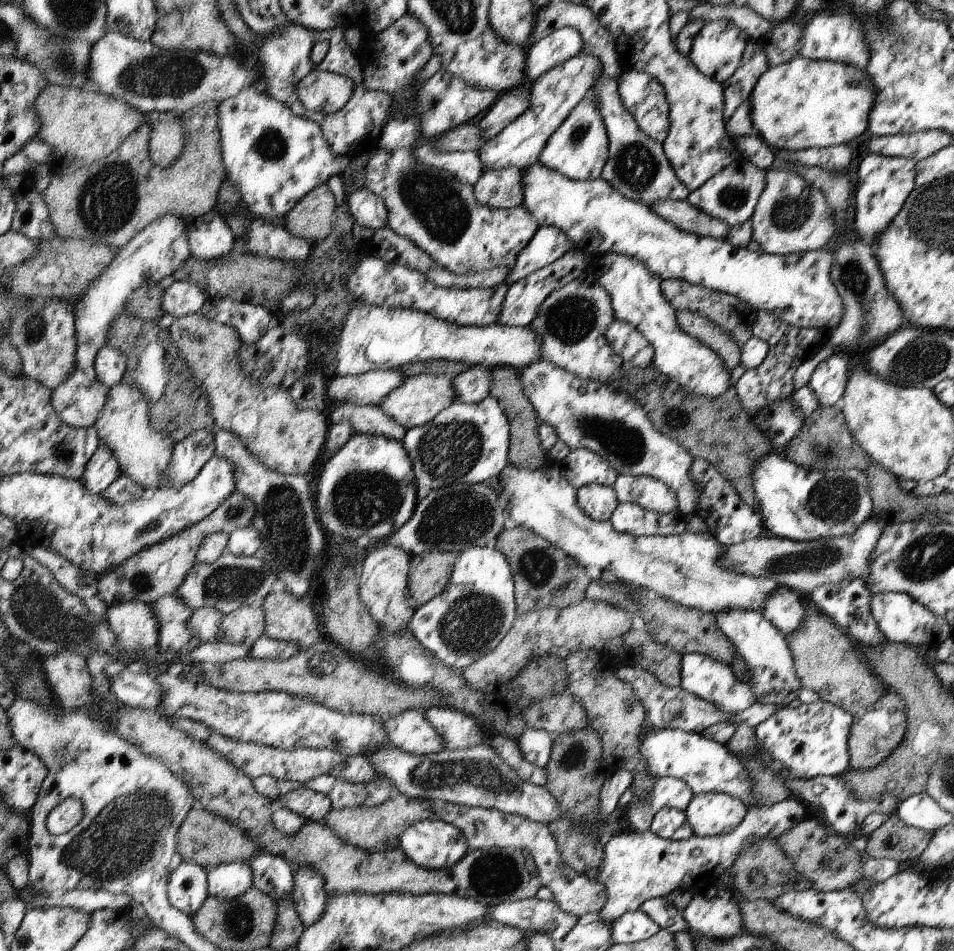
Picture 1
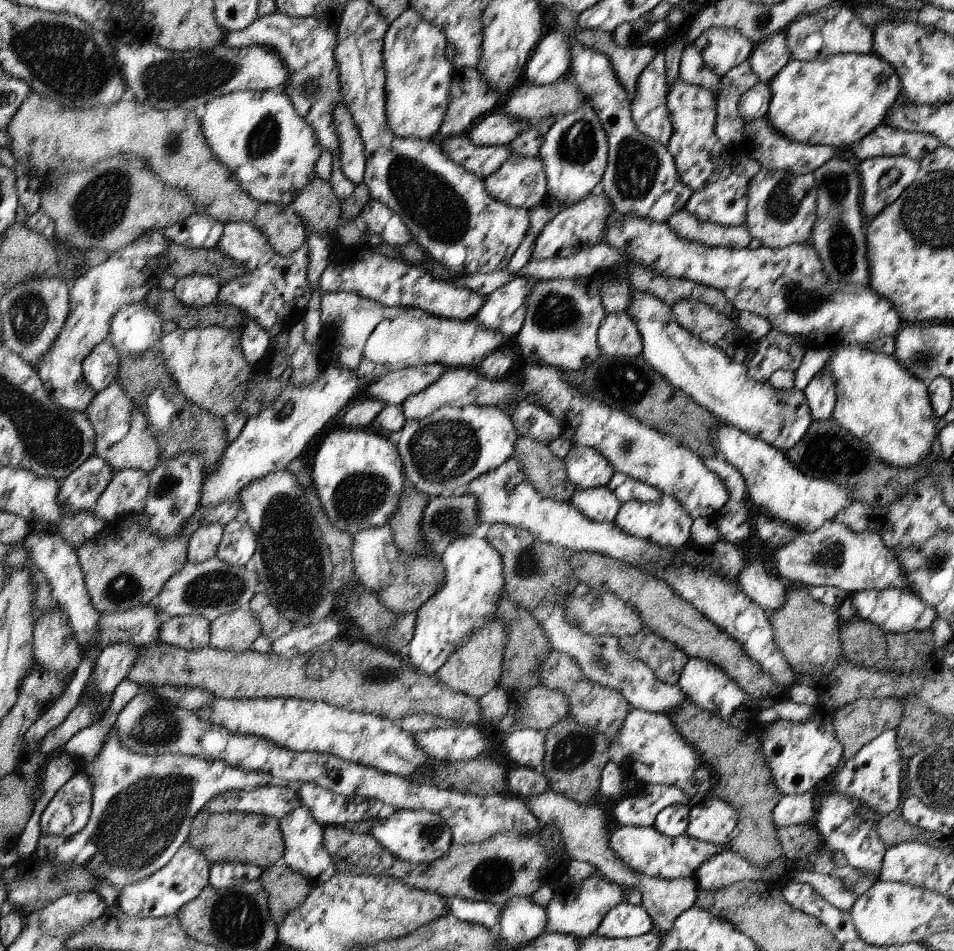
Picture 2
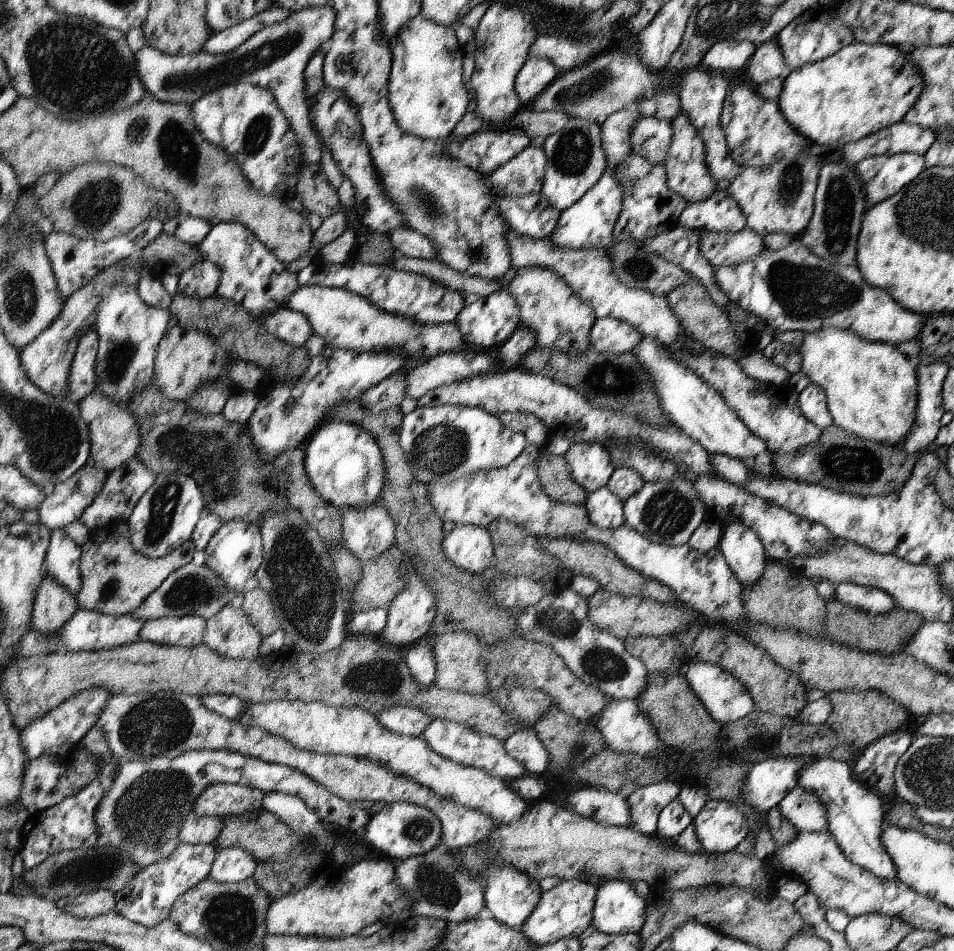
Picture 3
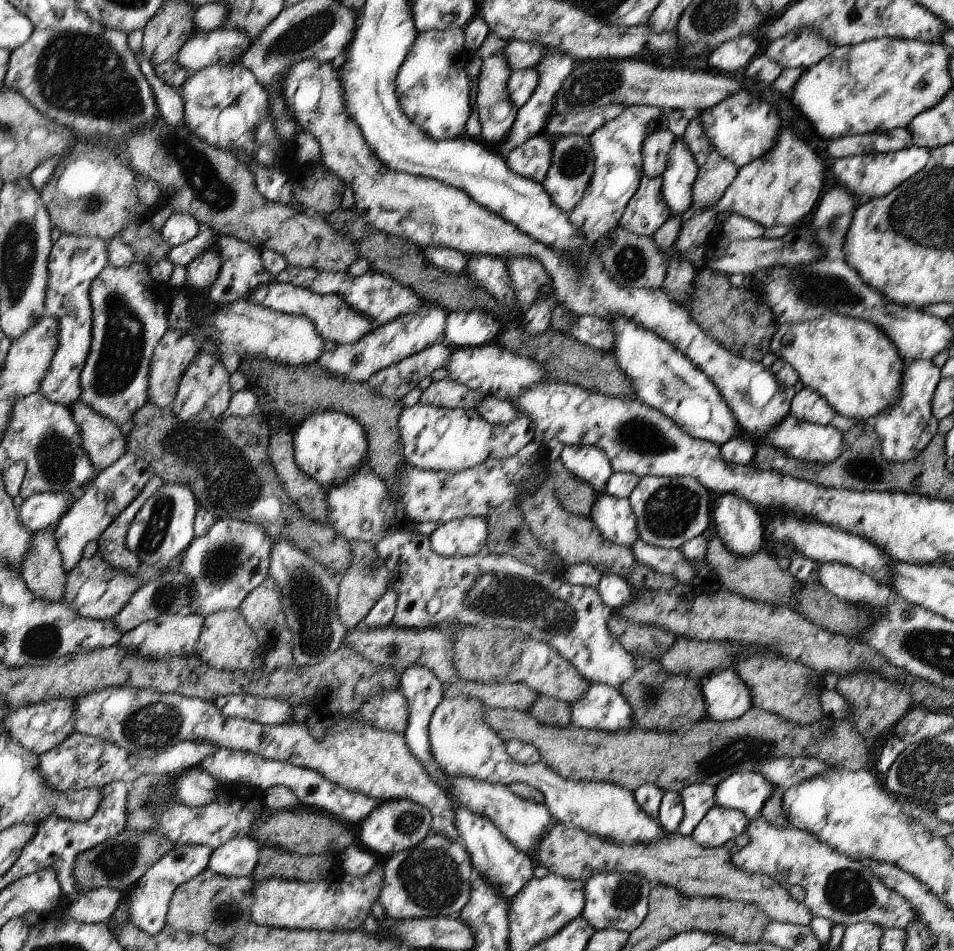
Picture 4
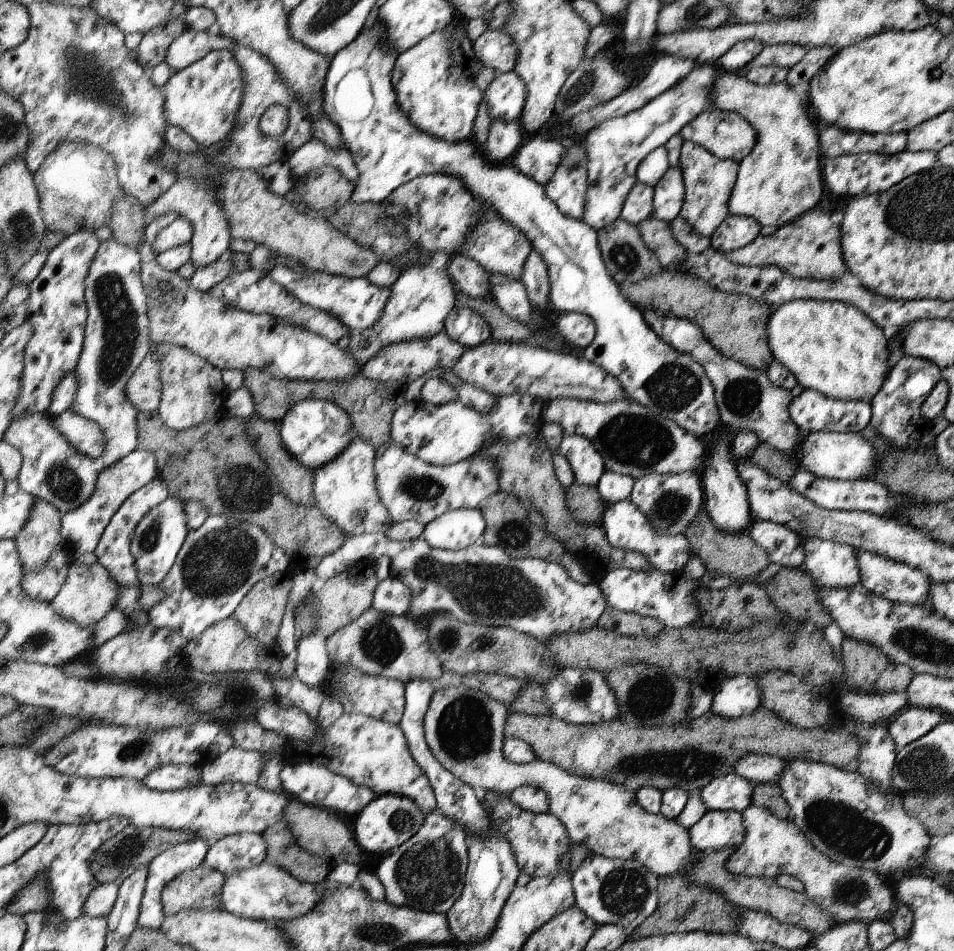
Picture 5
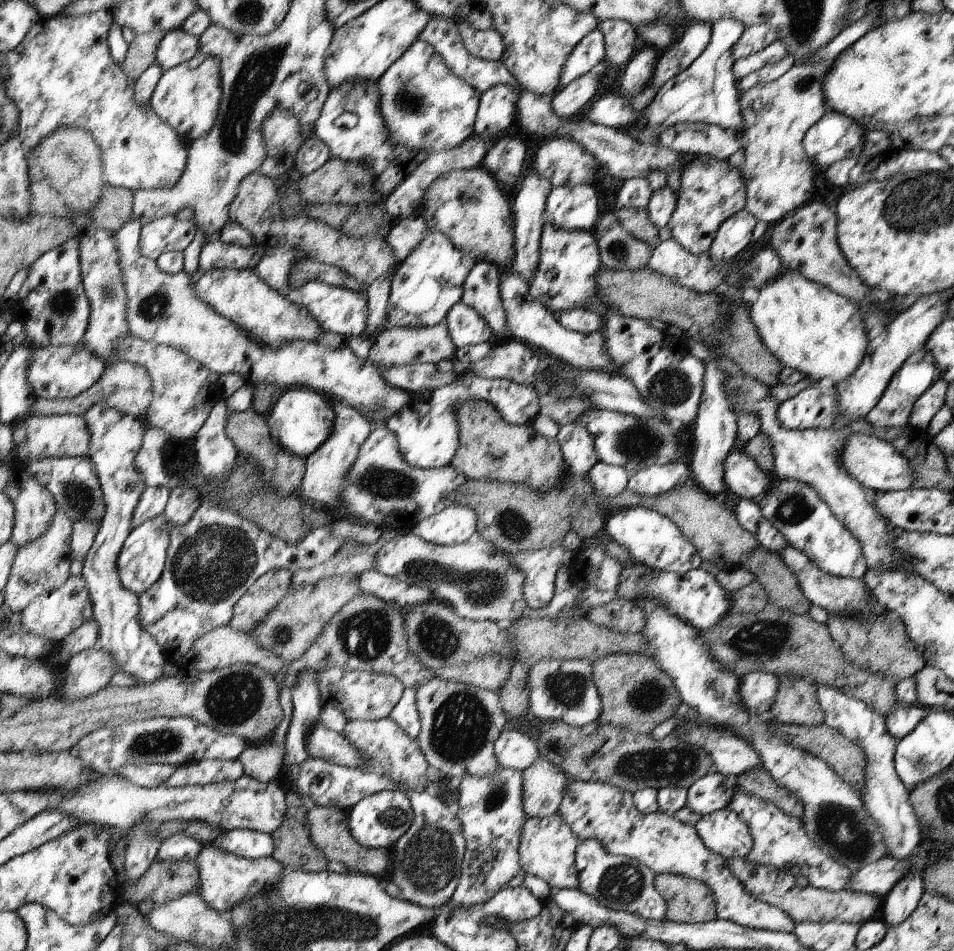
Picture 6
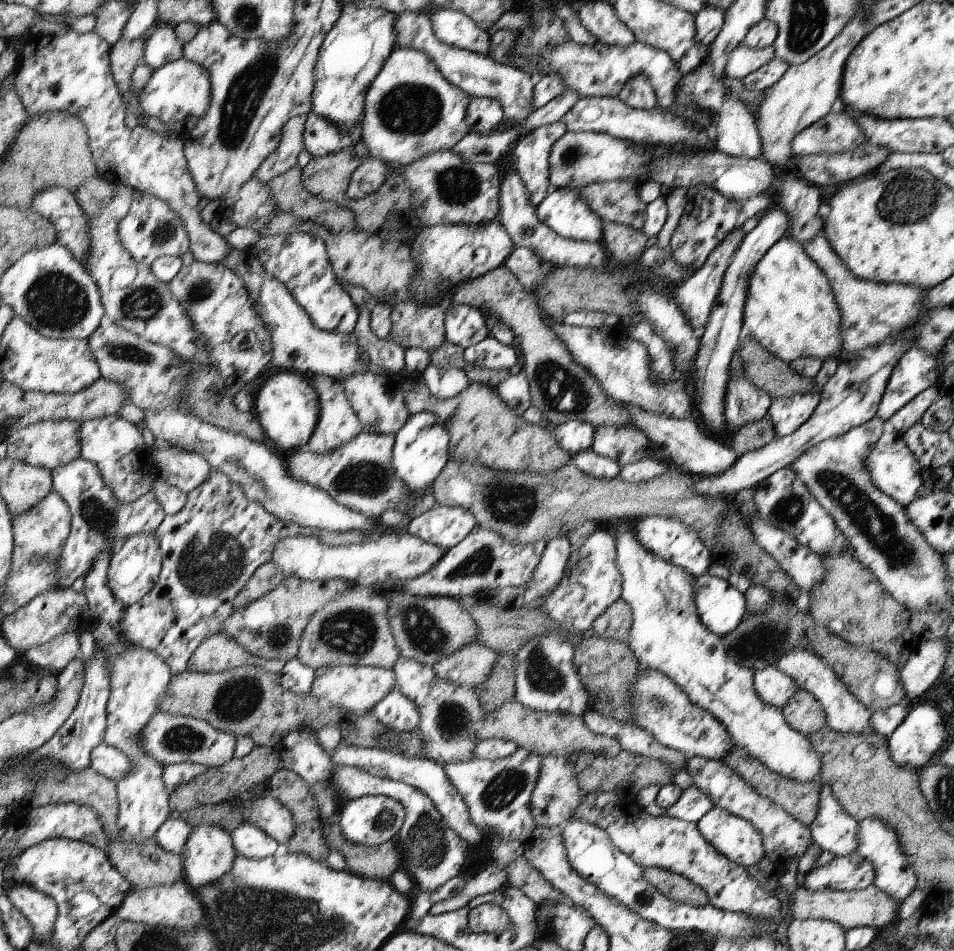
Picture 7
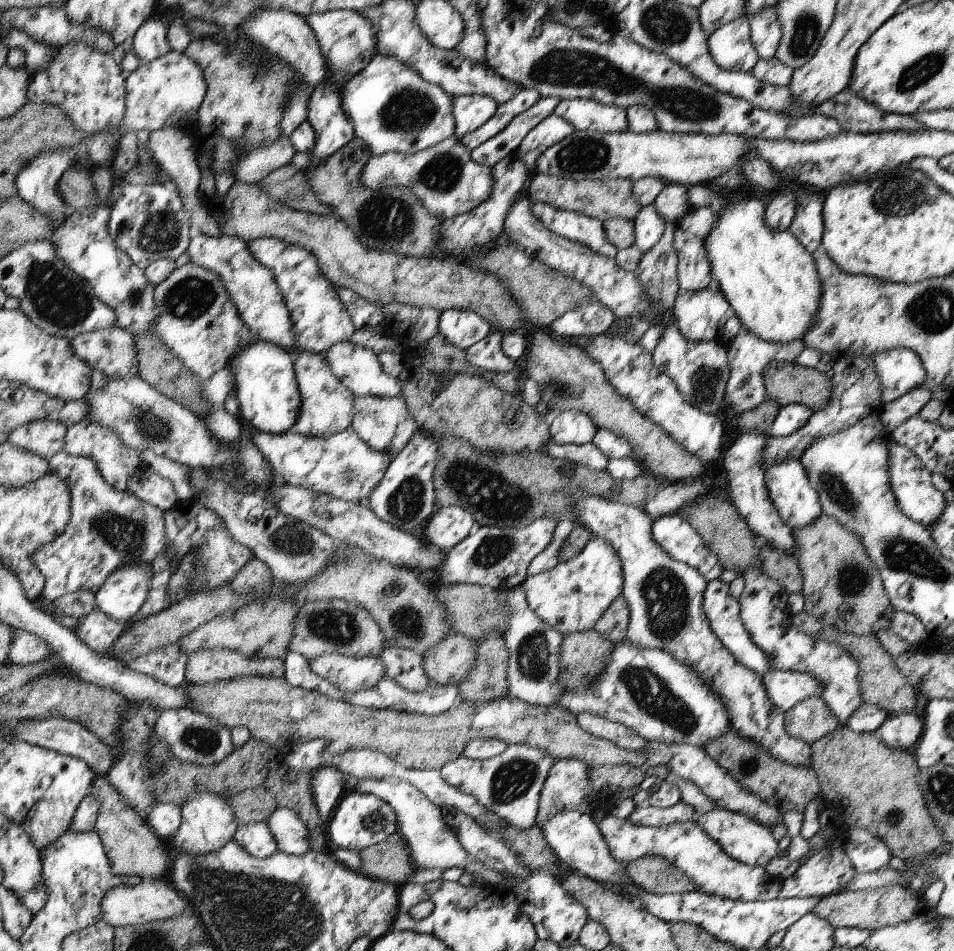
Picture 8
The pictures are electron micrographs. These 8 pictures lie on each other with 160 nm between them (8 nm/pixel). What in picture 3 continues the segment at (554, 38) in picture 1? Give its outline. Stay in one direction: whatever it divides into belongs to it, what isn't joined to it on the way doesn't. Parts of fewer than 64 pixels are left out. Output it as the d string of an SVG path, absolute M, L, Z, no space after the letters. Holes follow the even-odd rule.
M532 57L523 66L517 81L516 90L523 106L533 101L563 71L549 58Z

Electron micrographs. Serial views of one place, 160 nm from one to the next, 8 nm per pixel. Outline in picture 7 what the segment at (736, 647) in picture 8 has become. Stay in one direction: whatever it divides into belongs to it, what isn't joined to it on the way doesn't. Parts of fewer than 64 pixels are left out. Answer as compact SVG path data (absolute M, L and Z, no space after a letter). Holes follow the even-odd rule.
M708 573L695 580L695 607L704 626L720 636L733 631L747 612L745 594L726 579Z

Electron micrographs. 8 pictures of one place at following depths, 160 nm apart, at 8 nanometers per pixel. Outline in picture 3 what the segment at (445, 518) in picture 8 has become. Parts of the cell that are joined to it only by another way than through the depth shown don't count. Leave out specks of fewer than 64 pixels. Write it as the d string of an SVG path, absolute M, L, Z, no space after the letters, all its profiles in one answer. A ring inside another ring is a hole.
M456 525L443 538L443 551L448 562L461 571L480 575L494 566L492 542L486 527Z

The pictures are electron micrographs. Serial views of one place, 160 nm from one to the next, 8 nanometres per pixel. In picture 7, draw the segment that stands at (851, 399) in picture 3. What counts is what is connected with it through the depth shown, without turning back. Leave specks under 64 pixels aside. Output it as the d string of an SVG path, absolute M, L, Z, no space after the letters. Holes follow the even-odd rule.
M789 234L767 250L750 275L743 311L741 338L754 337L769 353L787 363L800 357L838 361L844 353L841 310L829 280Z

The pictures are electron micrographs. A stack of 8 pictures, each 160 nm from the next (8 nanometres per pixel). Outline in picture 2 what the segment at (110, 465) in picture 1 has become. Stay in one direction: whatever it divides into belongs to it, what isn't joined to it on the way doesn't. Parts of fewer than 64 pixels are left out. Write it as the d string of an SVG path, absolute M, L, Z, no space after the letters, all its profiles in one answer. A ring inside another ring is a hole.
M94 455L61 482L60 504L67 511L95 512L98 499L115 471L103 458Z

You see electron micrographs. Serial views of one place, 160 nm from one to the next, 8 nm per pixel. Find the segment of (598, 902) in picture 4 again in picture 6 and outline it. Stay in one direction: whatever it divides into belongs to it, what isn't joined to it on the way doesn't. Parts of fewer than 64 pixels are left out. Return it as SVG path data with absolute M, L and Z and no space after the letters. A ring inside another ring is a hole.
M588 839L579 843L575 866L579 875L578 889L596 899L602 906L615 911L634 913L645 919L661 921L665 918L667 904L656 890L656 874L637 859L608 854L600 842Z

